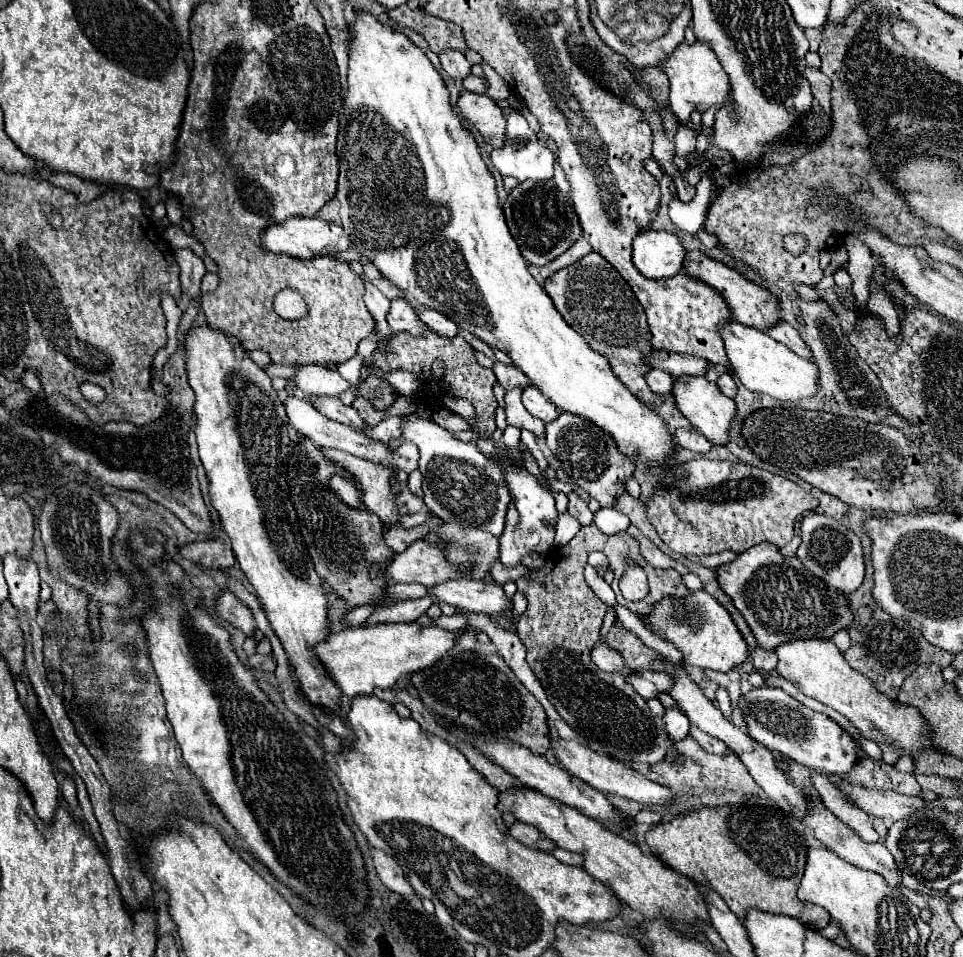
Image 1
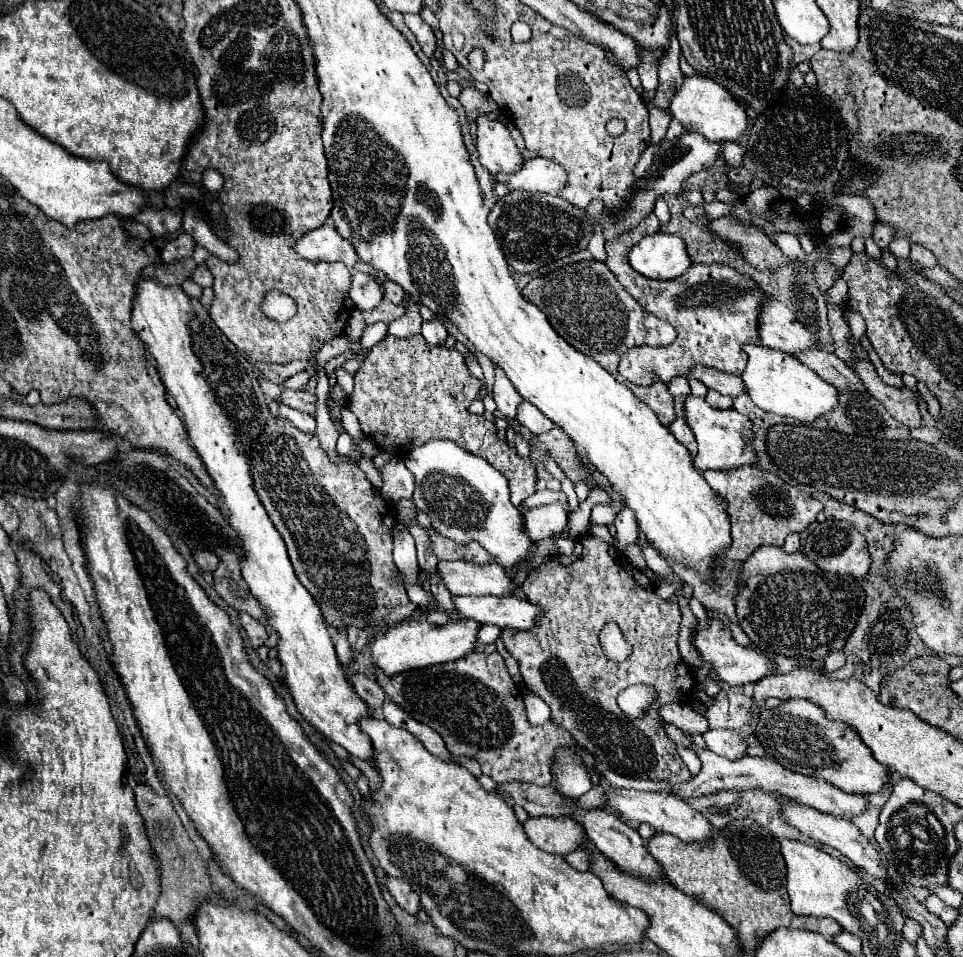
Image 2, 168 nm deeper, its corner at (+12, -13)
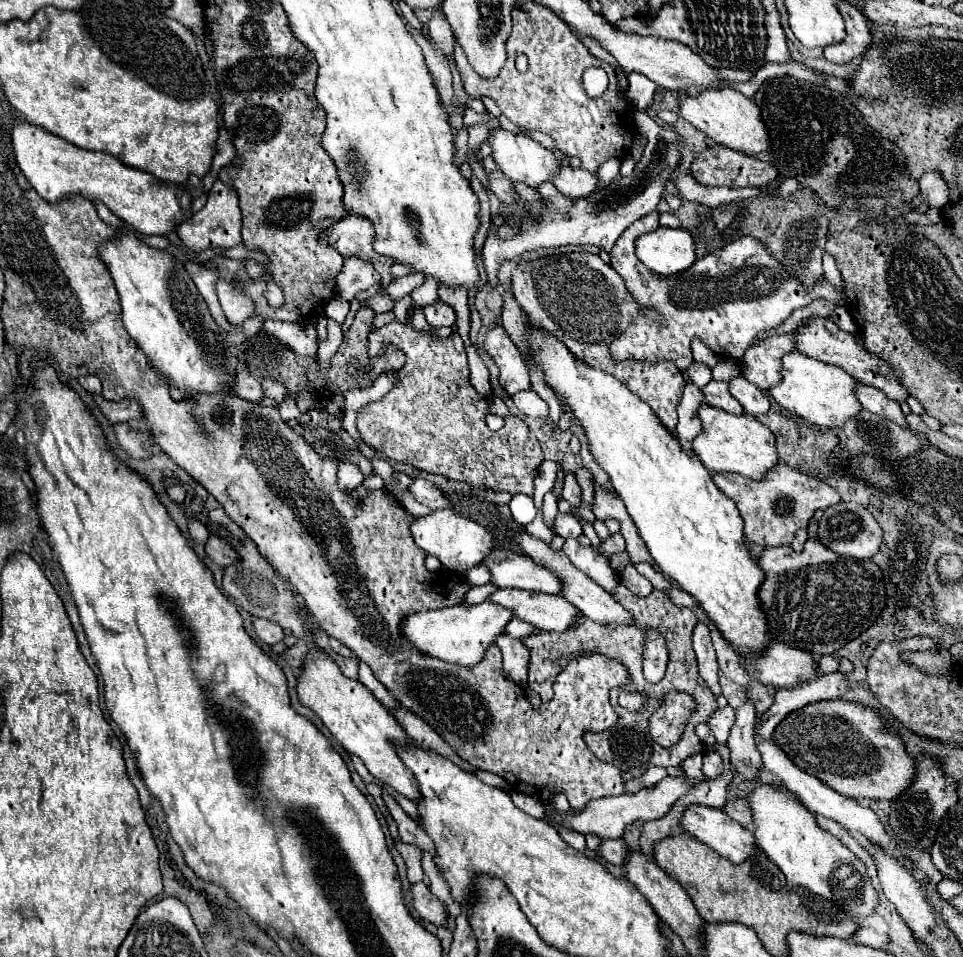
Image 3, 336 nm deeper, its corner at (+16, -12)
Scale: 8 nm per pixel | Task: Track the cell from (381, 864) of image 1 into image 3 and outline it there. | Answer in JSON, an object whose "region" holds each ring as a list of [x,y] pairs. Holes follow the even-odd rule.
{"region":[[[422,881],[410,885],[410,895],[412,895],[412,909],[422,919],[426,919],[438,927],[446,923],[444,905],[438,899],[434,899],[434,895],[428,891],[428,887]]]}

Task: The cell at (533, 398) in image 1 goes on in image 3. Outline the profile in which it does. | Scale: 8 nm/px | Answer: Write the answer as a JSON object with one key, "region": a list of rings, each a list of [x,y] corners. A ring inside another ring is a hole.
{"region":[[[520,391],[512,397],[520,413],[532,419],[548,419],[548,405],[536,395],[536,391]]]}

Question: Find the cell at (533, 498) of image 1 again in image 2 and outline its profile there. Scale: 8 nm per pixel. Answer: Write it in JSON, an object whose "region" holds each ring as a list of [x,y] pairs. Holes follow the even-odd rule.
{"region":[[[560,502],[532,508],[524,514],[524,526],[532,540],[542,540],[542,538],[562,534],[566,522],[568,522],[568,512]]]}

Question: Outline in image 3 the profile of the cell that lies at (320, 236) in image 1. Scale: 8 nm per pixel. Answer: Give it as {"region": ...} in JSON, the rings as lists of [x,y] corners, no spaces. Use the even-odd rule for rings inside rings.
{"region":[[[346,215],[344,219],[336,221],[330,229],[324,231],[324,239],[342,257],[360,255],[360,259],[368,259],[368,263],[372,263],[372,267],[376,267],[376,271],[380,273],[384,287],[392,281],[390,265],[394,261],[390,257],[374,253],[374,249],[372,249],[374,227],[368,219],[362,219],[356,215]]]}

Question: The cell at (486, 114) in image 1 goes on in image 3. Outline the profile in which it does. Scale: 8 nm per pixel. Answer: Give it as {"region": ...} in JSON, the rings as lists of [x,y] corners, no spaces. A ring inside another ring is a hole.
{"region":[[[492,129],[486,141],[492,147],[492,159],[494,159],[496,167],[512,181],[522,181],[530,187],[536,187],[544,181],[550,181],[552,175],[556,173],[556,169],[560,167],[548,149],[544,149],[542,145],[538,145],[536,141],[532,141],[530,137],[526,137],[522,133],[516,135],[516,133],[508,133],[504,129]]]}

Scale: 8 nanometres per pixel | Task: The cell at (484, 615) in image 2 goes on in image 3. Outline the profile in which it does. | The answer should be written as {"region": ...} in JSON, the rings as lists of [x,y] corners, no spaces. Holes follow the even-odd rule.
{"region":[[[498,589],[488,597],[488,601],[512,611],[512,617],[530,623],[538,631],[564,631],[574,623],[574,617],[580,613],[562,595],[536,591]]]}

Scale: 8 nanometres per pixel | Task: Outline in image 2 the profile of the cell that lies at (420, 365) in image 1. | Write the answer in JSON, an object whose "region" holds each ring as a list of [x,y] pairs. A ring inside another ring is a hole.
{"region":[[[388,334],[372,346],[372,352],[356,372],[348,408],[358,416],[366,438],[374,440],[382,450],[394,446],[400,456],[406,456],[416,446],[436,438],[448,438],[464,450],[486,458],[508,478],[510,500],[518,508],[536,492],[538,462],[532,458],[520,458],[514,446],[498,438],[494,422],[468,410],[478,392],[480,380],[470,374],[464,354],[456,348],[432,346],[420,334],[410,338]]]}

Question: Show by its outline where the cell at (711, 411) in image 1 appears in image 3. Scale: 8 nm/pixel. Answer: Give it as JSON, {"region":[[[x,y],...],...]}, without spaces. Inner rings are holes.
{"region":[[[702,405],[698,411],[702,421],[700,435],[692,441],[696,457],[710,473],[730,471],[750,479],[762,479],[768,469],[778,463],[772,431],[752,415],[732,415],[710,405]]]}

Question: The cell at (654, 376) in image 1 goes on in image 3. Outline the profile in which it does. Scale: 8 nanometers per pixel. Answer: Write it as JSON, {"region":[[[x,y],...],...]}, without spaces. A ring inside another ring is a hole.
{"region":[[[692,363],[692,367],[686,371],[686,375],[688,375],[690,381],[694,381],[696,387],[704,387],[712,379],[710,369],[704,367],[704,365],[698,365],[698,363]]]}

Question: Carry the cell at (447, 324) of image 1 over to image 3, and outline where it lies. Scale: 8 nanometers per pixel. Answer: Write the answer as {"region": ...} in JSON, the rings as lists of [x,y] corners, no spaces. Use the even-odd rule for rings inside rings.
{"region":[[[445,303],[428,305],[423,309],[425,319],[431,327],[451,327],[454,324],[454,310]]]}

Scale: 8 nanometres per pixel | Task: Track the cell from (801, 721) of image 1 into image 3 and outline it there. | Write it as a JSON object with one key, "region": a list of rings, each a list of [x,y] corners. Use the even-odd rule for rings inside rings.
{"region":[[[820,701],[808,703],[800,711],[792,711],[776,727],[774,743],[808,775],[828,783],[834,791],[852,799],[894,799],[914,777],[914,759],[906,753],[900,737],[884,729],[884,719],[878,711],[848,703],[848,701]]]}

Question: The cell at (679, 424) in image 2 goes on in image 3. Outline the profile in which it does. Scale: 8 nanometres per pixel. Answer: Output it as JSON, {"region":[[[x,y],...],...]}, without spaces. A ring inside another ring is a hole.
{"region":[[[686,383],[682,391],[682,399],[676,407],[678,411],[678,425],[676,425],[676,437],[682,441],[690,441],[700,433],[700,419],[698,419],[698,407],[704,403],[700,397],[700,389],[694,383]]]}

